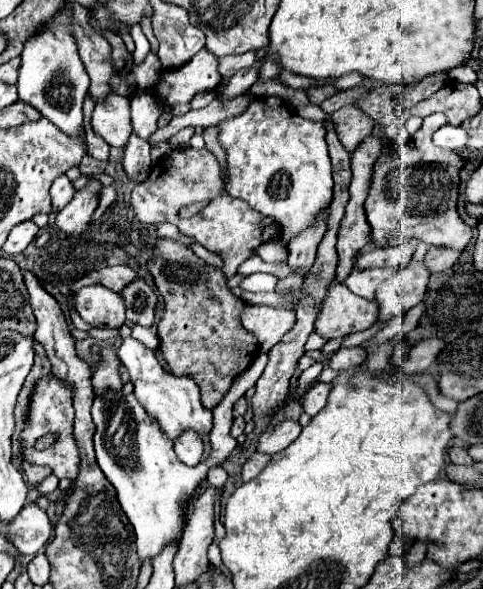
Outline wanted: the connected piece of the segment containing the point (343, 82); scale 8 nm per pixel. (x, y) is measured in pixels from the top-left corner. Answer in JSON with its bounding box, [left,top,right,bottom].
[332,73,364,90]

